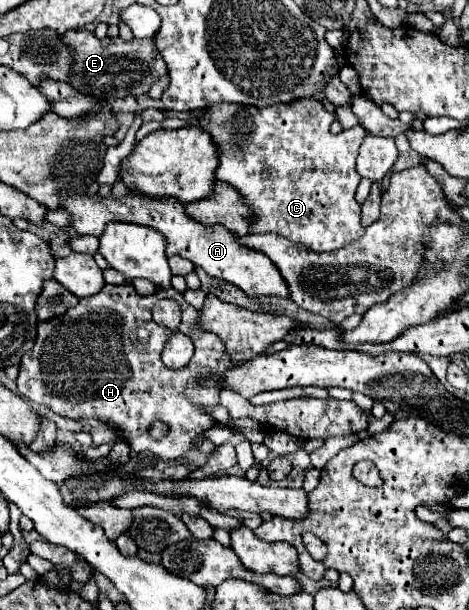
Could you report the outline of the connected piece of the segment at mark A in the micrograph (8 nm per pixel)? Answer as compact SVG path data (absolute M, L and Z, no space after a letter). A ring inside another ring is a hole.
M76 194L76 196L60 196L60 206L70 214L70 226L78 234L92 234L102 236L104 226L108 222L132 222L150 226L164 234L168 240L168 256L182 256L190 260L194 266L200 266L206 270L208 276L226 280L234 286L238 286L248 296L282 296L288 298L288 286L282 280L278 268L266 258L266 254L244 248L238 244L238 236L226 230L224 226L202 226L194 222L194 218L188 218L186 208L176 198L138 198L138 194L124 194L122 198L116 198L108 194L106 198L98 198L98 194Z

